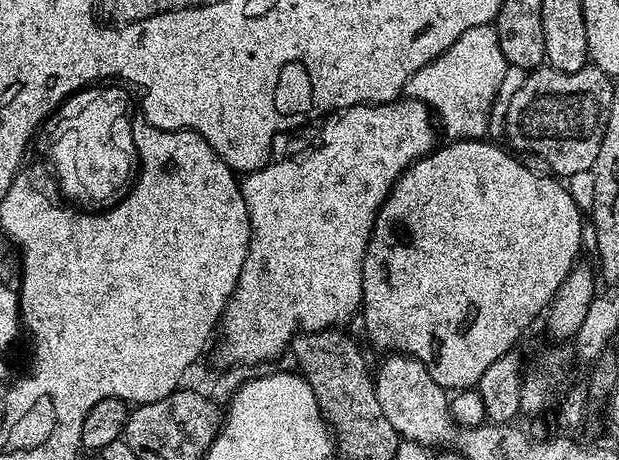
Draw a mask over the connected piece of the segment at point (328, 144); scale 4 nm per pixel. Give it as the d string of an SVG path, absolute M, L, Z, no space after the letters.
M399 98L388 104L357 104L351 108L346 108L344 111L337 114L331 115L329 119L325 121L326 124L322 128L322 141L315 146L311 152L302 152L299 156L290 156L287 160L278 160L275 159L273 162L267 162L266 165L262 168L256 169L254 172L247 172L241 177L240 187L242 189L242 197L244 202L248 206L248 218L250 219L250 245L248 246L248 254L244 258L244 266L240 270L240 278L236 282L236 290L232 294L232 298L228 298L226 303L226 308L222 312L222 319L220 321L220 336L222 332L222 341L218 344L218 352L222 355L223 365L231 366L237 364L247 364L253 366L260 366L264 363L265 360L274 360L282 351L289 349L291 347L292 341L295 336L299 335L301 332L322 332L326 328L338 328L339 326L345 325L342 324L345 320L350 320L359 315L361 306L362 306L362 271L364 270L364 254L366 253L366 243L370 241L370 231L374 228L374 219L378 217L378 211L380 206L386 200L386 195L390 192L390 187L397 182L398 177L402 175L406 169L411 168L419 158L422 156L427 156L428 153L433 152L436 147L436 141L434 141L434 128L436 132L436 120L432 115L430 107L424 102L419 100L411 100L409 98Z

